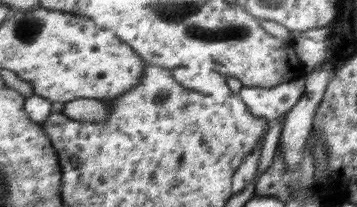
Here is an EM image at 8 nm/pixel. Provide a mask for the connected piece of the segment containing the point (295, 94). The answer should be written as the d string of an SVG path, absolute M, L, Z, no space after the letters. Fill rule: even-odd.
M300 78L296 82L284 82L272 88L243 86L239 94L252 115L274 120L297 103L305 86L306 78Z

